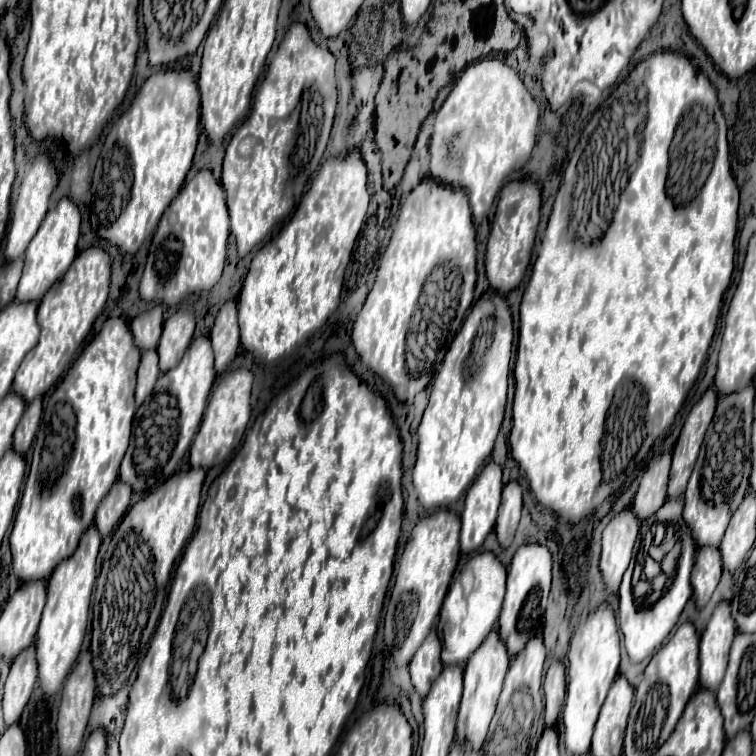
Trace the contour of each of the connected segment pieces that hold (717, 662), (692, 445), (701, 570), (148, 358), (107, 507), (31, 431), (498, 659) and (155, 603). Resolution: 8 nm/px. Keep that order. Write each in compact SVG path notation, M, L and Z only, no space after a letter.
M719 601L699 641L699 685L715 691L727 667L727 653L737 633L727 601Z
M711 387L707 389L701 399L689 411L681 435L673 449L673 465L669 475L669 497L681 497L687 485L687 477L695 465L695 457L701 449L703 435L713 419L713 411L717 405L717 391Z
M699 547L697 557L695 557L695 567L691 575L691 585L693 585L693 599L697 607L703 607L711 593L715 591L719 577L721 577L721 553L717 547Z
M147 349L141 353L141 363L137 369L137 389L135 389L135 401L137 405L143 403L145 397L151 395L153 385L159 379L159 367L157 367L157 351L155 349Z
M115 481L111 491L99 503L95 513L95 527L103 537L111 533L111 529L121 521L123 513L129 507L129 497L131 497L131 487L123 481Z
M33 399L31 403L27 403L27 409L15 429L15 435L13 435L13 449L17 453L25 453L29 447L31 447L31 441L37 433L37 427L39 427L39 421L41 421L41 399Z
M495 629L485 637L485 641L479 645L479 649L469 657L469 661L465 665L463 697L461 697L457 727L463 729L465 741L471 743L475 749L481 749L481 745L487 737L487 727L489 727L489 721L493 717L497 697L501 693L501 685L503 685L503 677L507 673L507 665L509 665L509 655L507 655L505 643L501 641L501 637Z
M191 467L187 473L171 475L163 485L155 487L147 497L137 501L125 513L115 531L119 541L127 535L139 535L139 541L133 541L131 545L129 541L117 545L109 561L105 593L101 597L101 635L99 641L91 641L99 695L117 693L147 651L147 643L155 633L163 611L175 559L195 529L203 479L205 471L201 467Z

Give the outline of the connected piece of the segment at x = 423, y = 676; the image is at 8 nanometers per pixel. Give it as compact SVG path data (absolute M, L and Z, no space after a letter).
M433 625L433 629L425 637L425 641L419 645L417 653L413 655L413 659L409 663L411 683L413 683L415 691L423 697L427 695L431 683L443 669L443 663L439 661L439 651L441 651L441 643L437 639L437 627Z

